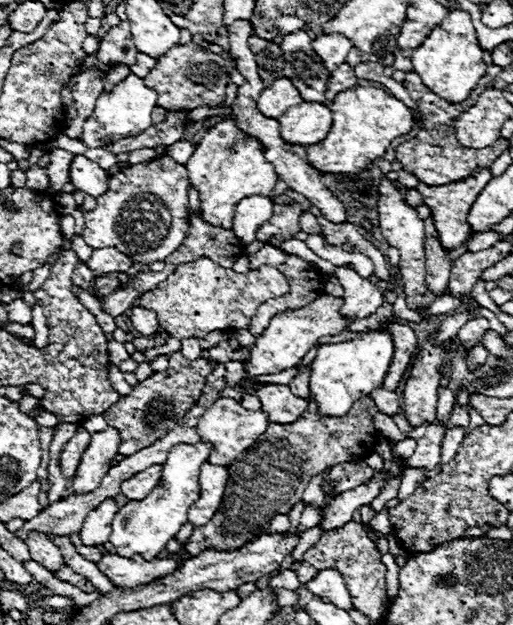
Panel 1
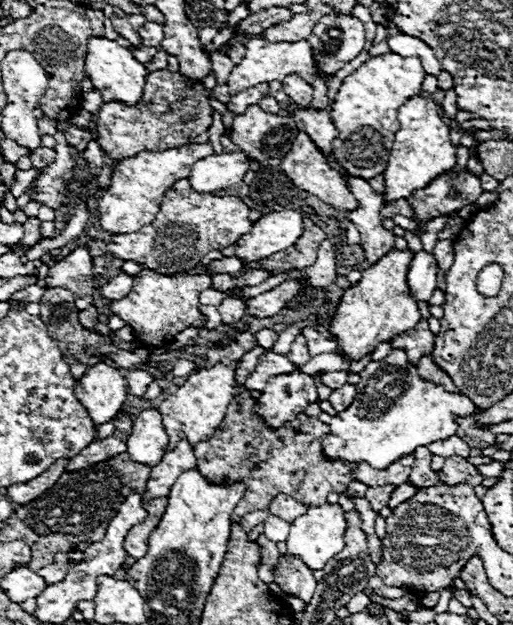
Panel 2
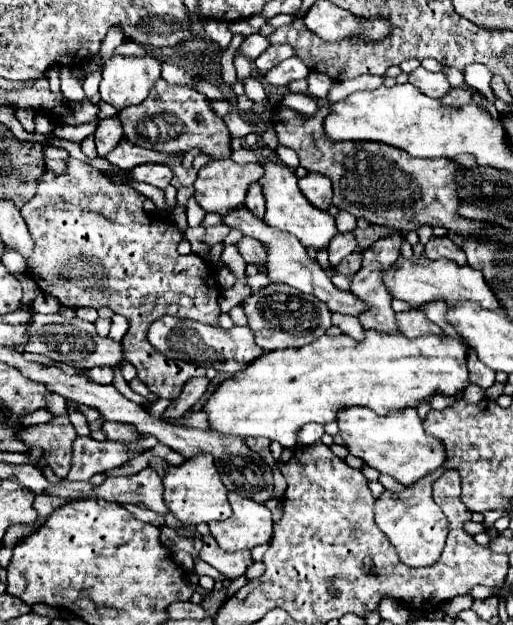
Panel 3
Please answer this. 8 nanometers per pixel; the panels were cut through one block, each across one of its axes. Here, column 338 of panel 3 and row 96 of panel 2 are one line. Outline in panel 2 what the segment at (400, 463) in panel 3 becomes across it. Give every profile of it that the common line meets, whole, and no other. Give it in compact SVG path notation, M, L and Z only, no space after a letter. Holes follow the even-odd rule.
M424 94L406 100L404 108L398 112L400 132L396 132L394 146L390 148L390 160L384 170L384 200L392 202L398 198L408 198L414 190L426 188L436 176L448 172L456 166L456 148L450 140L450 128L444 124L438 104L434 98Z

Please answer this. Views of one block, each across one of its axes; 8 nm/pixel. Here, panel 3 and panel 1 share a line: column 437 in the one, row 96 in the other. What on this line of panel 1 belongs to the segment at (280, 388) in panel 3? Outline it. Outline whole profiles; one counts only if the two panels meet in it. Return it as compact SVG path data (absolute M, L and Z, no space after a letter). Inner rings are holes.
M358 80L356 86L336 94L330 108L332 128L326 140L306 148L308 162L320 172L352 174L366 170L368 164L372 164L386 152L386 148L396 136L410 132L414 124L410 108L406 108L398 98L394 98L380 82L372 80Z

